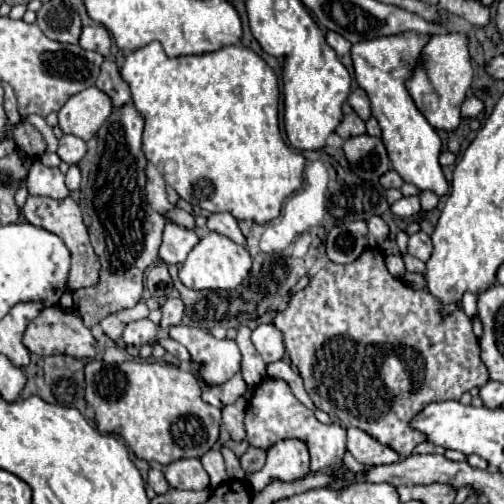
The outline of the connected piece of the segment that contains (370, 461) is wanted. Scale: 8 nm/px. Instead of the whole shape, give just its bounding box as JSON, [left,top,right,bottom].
[348,428,400,466]

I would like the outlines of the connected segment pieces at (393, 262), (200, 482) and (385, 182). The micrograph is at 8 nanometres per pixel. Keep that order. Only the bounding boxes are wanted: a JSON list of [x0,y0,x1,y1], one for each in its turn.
[[386,256,404,278],[166,458,210,490],[380,170,404,188]]

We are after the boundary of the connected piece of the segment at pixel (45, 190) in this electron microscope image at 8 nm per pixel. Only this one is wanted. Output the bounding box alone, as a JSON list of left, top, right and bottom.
[26,160,70,200]

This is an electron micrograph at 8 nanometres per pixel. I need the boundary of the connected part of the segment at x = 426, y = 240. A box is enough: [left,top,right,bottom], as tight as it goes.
[408,230,432,262]

